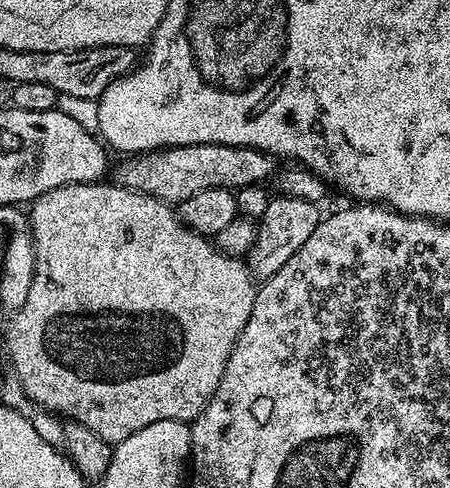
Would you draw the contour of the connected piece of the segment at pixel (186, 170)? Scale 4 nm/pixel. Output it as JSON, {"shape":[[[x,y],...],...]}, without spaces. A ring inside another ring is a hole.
{"shape":[[[194,144],[193,146],[169,146],[125,157],[124,162],[115,163],[115,185],[124,186],[139,194],[161,198],[169,204],[179,204],[206,192],[206,188],[226,188],[233,192],[264,184],[277,173],[278,162],[272,155],[249,146],[227,146],[226,144]]]}

